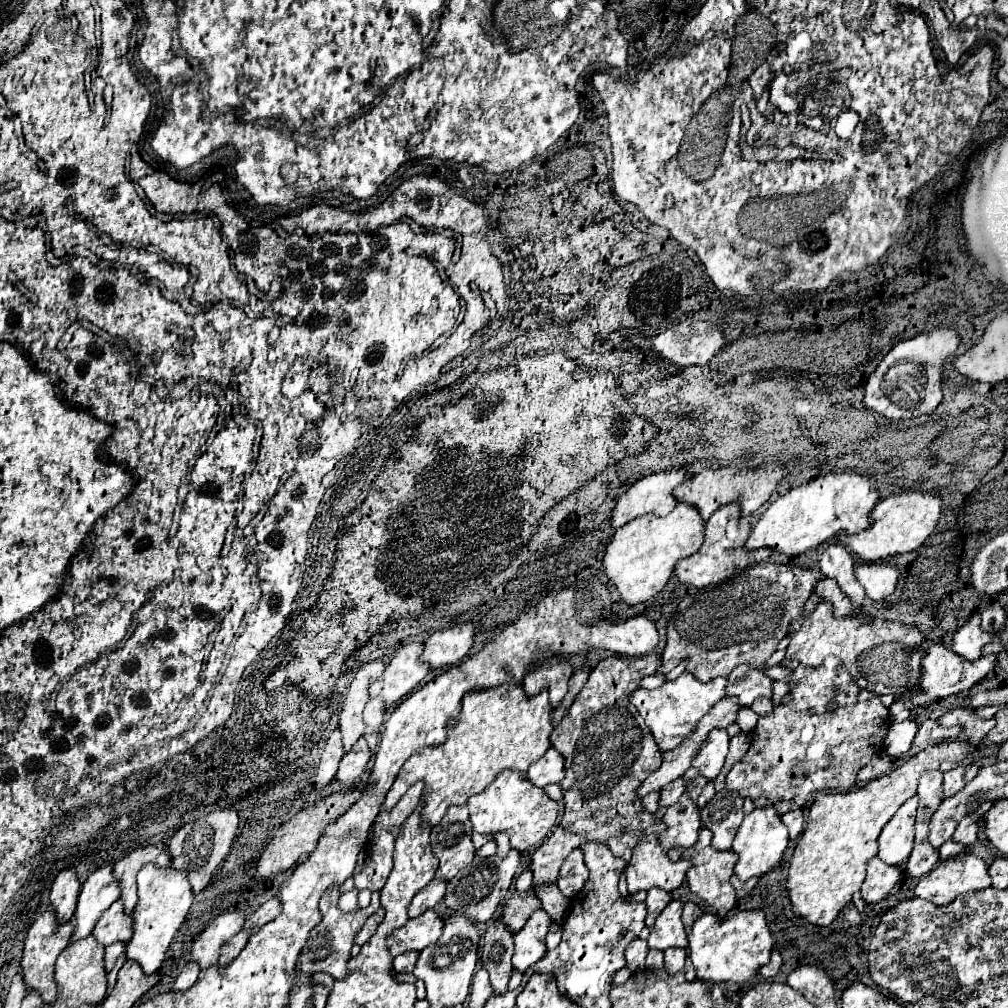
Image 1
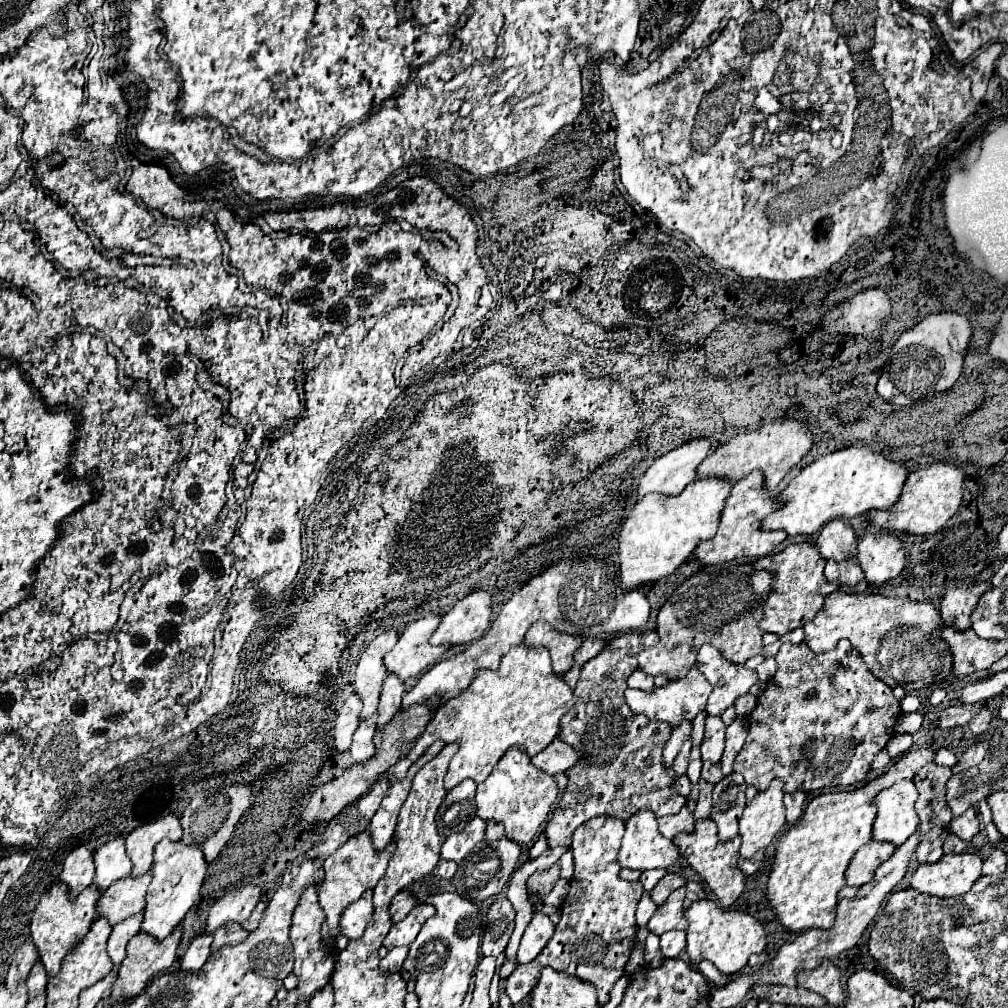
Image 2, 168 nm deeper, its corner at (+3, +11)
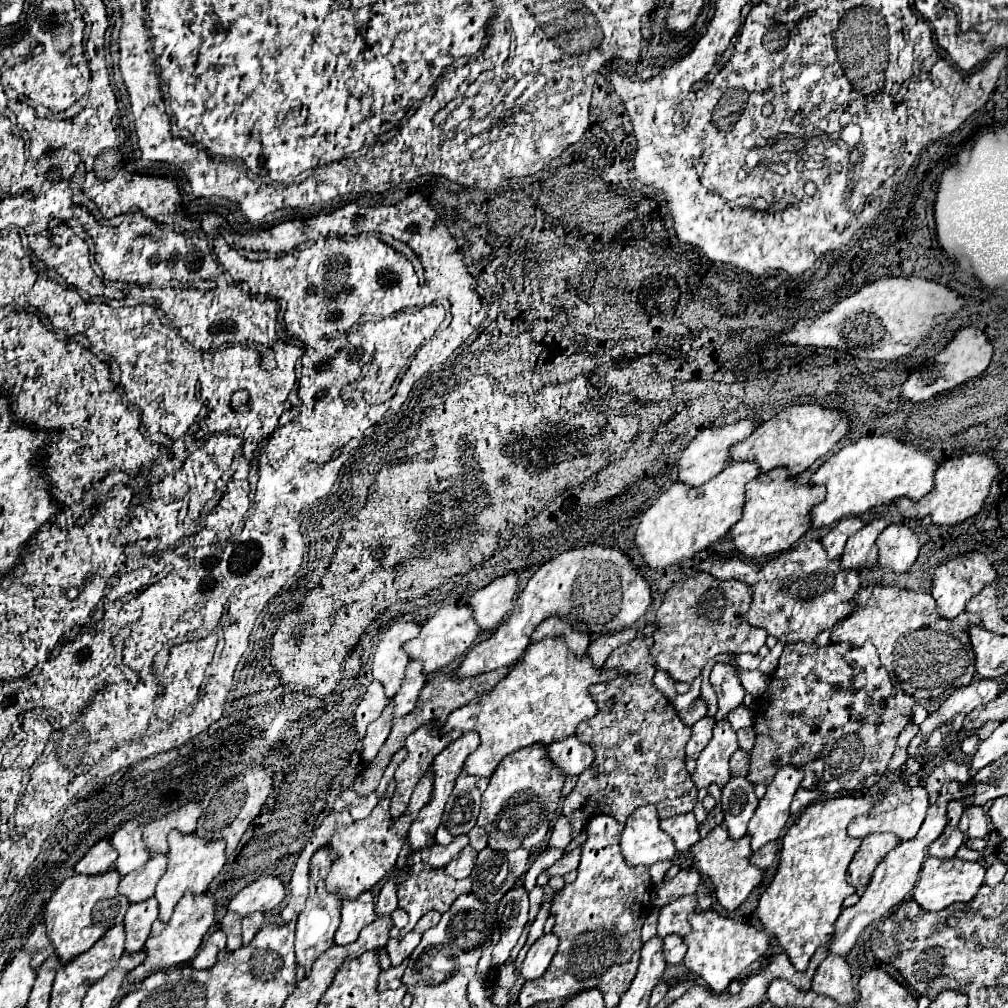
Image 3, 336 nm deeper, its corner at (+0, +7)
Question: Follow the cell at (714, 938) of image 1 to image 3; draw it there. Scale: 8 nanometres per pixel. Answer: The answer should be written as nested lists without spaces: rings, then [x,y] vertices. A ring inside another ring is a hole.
[[[714,910],[694,912],[688,916],[688,920],[692,930],[684,938],[684,944],[688,946],[688,952],[684,956],[684,966],[694,976],[702,978],[712,992],[724,992],[728,984],[736,980],[746,966],[750,966],[768,950],[768,936],[764,930],[760,932],[750,924],[724,918]]]

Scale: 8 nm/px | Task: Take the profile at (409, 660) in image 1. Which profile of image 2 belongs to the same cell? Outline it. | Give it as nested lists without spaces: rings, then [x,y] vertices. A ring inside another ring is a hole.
[[[425,616],[417,622],[411,622],[395,648],[383,658],[387,672],[395,672],[403,682],[411,676],[419,676],[441,660],[449,646],[431,646],[429,636],[439,626],[439,616]]]

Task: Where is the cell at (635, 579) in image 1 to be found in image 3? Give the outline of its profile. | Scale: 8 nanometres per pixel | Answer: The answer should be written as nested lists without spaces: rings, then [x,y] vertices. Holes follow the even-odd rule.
[[[730,462],[726,470],[698,488],[674,482],[642,516],[636,532],[636,546],[652,570],[664,570],[684,558],[692,558],[700,550],[720,540],[740,518],[744,508],[746,484],[760,474],[754,462]]]

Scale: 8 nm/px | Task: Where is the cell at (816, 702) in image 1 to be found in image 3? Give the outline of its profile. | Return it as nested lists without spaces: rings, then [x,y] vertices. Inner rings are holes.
[[[790,642],[784,648],[776,672],[770,676],[766,692],[758,698],[754,714],[756,744],[750,752],[750,774],[746,778],[754,786],[770,784],[780,766],[794,764],[806,774],[802,786],[810,790],[822,790],[834,796],[870,788],[886,772],[900,732],[908,722],[912,722],[914,704],[914,698],[894,684],[886,668],[882,668],[878,652],[872,644],[816,646]]]

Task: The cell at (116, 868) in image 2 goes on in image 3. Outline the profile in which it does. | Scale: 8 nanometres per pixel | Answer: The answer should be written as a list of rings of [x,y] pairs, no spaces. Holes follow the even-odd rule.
[[[136,820],[126,822],[114,836],[112,844],[118,850],[118,860],[114,868],[120,874],[128,874],[144,866],[150,858],[150,852],[146,852],[146,844],[142,844],[142,824]]]

